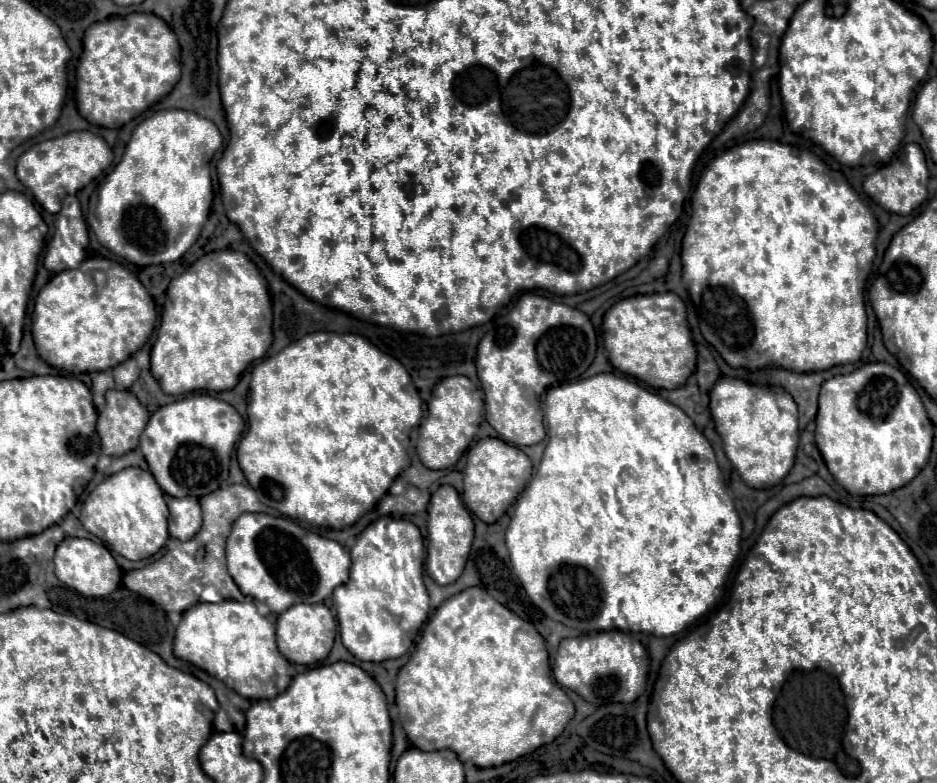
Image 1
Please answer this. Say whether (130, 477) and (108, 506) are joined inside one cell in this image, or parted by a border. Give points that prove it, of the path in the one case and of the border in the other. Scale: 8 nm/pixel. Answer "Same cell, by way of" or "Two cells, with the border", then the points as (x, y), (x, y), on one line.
Same cell, by way of (113, 505)

